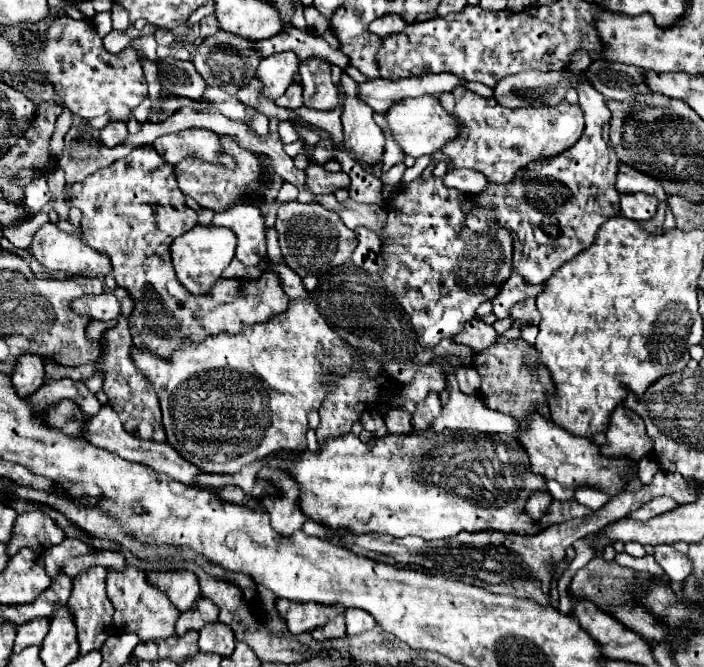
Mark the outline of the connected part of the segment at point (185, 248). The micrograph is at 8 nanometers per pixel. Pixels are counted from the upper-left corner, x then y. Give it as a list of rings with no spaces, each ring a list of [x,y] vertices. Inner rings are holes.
[[[196,225],[188,233],[180,235],[172,247],[172,265],[178,275],[178,281],[192,293],[192,295],[206,295],[214,283],[222,277],[222,271],[230,265],[234,259],[234,247],[236,247],[236,235],[226,227],[200,227]]]

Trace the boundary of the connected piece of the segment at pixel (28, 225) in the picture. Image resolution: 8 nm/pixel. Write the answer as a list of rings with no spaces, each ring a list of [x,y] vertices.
[[[36,213],[32,219],[24,221],[22,225],[14,227],[6,227],[4,229],[4,237],[18,249],[28,249],[32,243],[32,235],[36,233],[36,227],[40,227],[40,223],[46,223],[48,217],[46,213]]]

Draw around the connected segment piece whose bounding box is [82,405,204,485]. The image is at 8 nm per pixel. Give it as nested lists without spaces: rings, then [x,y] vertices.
[[[104,405],[98,415],[88,417],[88,419],[84,421],[82,435],[86,437],[86,441],[90,441],[90,443],[96,445],[96,447],[108,449],[108,451],[112,451],[112,453],[116,453],[116,455],[120,455],[120,457],[124,457],[124,459],[128,459],[128,461],[144,463],[144,465],[152,467],[154,471],[166,473],[166,475],[170,475],[172,479],[182,481],[182,483],[186,483],[186,485],[196,485],[196,477],[204,473],[204,471],[198,469],[194,463],[188,463],[184,457],[180,457],[178,451],[172,449],[168,443],[156,443],[156,441],[152,443],[152,441],[144,441],[144,439],[136,439],[136,437],[128,435],[128,433],[124,431],[124,427],[122,427],[122,423],[120,423],[116,411],[112,411],[112,407],[108,407],[108,405]]]

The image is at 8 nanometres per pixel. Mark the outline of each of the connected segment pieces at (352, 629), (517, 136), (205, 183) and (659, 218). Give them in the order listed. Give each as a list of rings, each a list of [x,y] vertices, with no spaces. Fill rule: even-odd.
[[[344,611],[344,617],[346,617],[346,633],[348,635],[356,635],[356,633],[362,633],[366,629],[372,629],[374,627],[374,621],[370,621],[370,615],[366,611]]]
[[[456,87],[454,99],[454,113],[462,121],[464,131],[460,133],[460,139],[456,139],[456,143],[448,143],[442,153],[450,159],[452,167],[480,171],[492,183],[508,183],[514,173],[530,161],[558,155],[572,147],[584,131],[582,109],[568,101],[560,103],[560,107],[524,107],[512,111],[500,107],[494,97],[480,97],[466,87]]]
[[[218,135],[218,139],[220,139],[220,147],[224,149],[224,153],[234,157],[234,161],[236,161],[234,169],[224,169],[224,167],[220,167],[216,163],[208,163],[208,161],[202,161],[198,157],[186,157],[174,169],[176,169],[178,187],[180,187],[180,191],[184,195],[192,197],[204,209],[228,211],[236,203],[240,203],[240,201],[250,197],[248,193],[244,193],[244,189],[248,189],[250,183],[264,183],[266,181],[266,171],[260,167],[258,155],[254,155],[254,153],[246,151],[244,147],[240,147],[234,137]]]
[[[660,202],[656,215],[645,223],[640,222],[640,226],[649,233],[663,233],[662,225],[665,219],[666,208],[667,205],[664,202]]]

